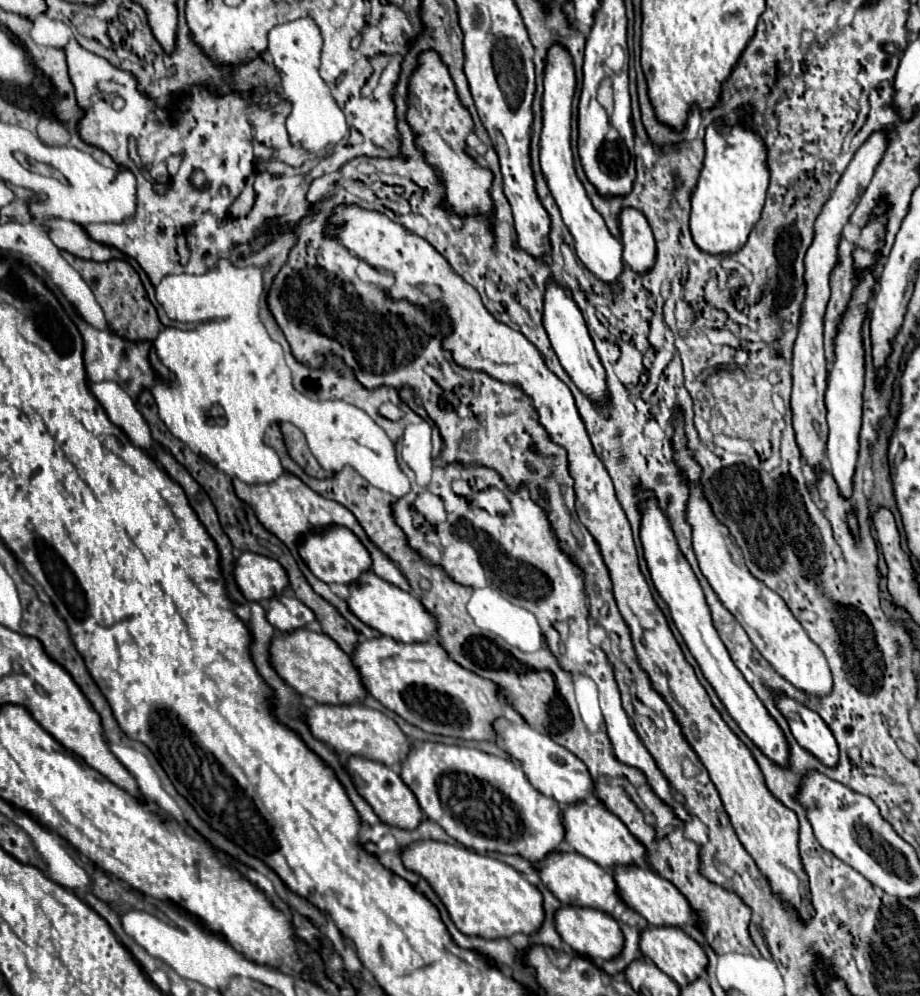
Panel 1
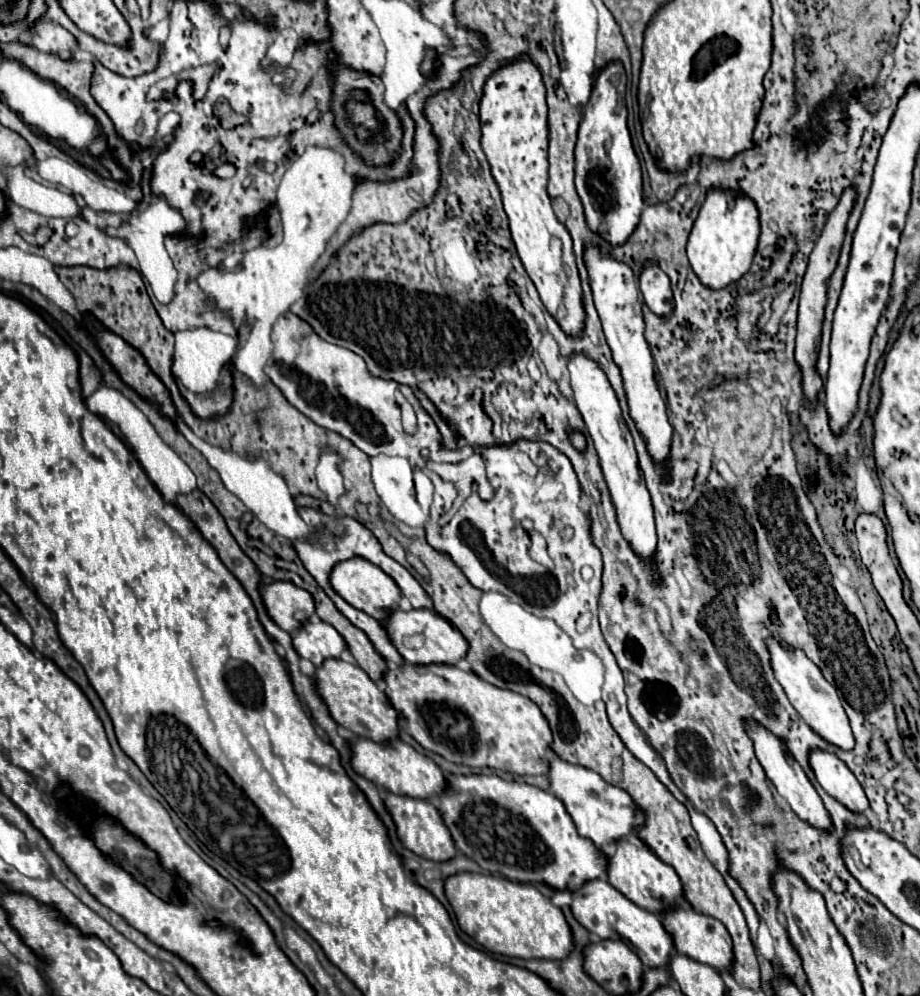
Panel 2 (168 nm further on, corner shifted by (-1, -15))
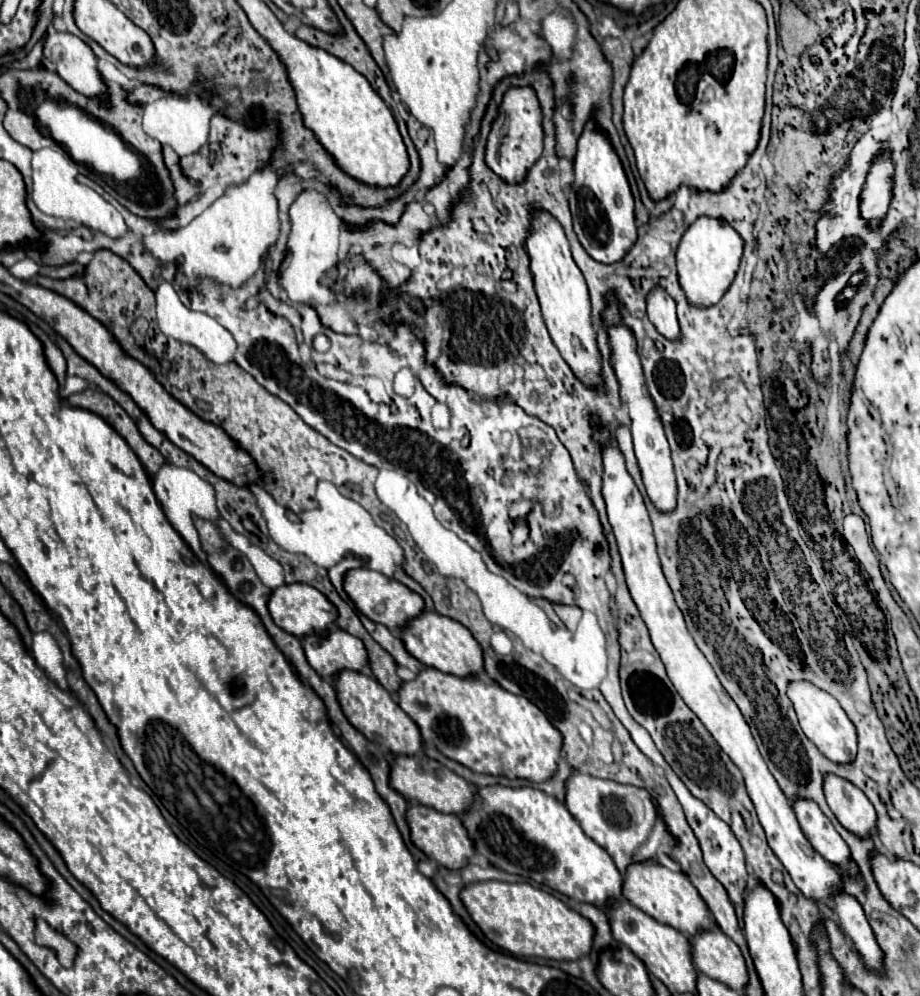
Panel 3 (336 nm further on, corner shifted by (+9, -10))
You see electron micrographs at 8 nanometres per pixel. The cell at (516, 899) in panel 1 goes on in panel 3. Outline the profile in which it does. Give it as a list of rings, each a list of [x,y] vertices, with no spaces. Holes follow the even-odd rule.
[[[477,882],[469,884],[461,892],[461,900],[471,918],[485,932],[485,936],[499,948],[515,956],[549,958],[549,960],[577,960],[591,952],[595,926],[571,910],[553,894],[533,888],[531,884],[507,884],[507,882]]]

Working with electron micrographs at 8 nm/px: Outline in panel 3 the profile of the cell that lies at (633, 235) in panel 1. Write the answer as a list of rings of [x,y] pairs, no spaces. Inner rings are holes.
[[[655,288],[649,294],[647,314],[659,334],[663,334],[667,340],[679,340],[681,328],[675,314],[675,302],[663,288]]]

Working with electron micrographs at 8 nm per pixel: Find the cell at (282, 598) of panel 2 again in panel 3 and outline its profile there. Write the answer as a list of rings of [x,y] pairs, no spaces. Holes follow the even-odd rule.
[[[285,584],[275,588],[269,598],[269,612],[279,628],[297,638],[311,634],[315,626],[317,626],[317,636],[327,636],[327,632],[335,626],[337,618],[337,608],[319,590],[315,590],[309,584]]]

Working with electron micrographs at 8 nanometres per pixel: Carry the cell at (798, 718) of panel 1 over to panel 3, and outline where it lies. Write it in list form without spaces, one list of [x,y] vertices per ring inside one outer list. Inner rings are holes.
[[[827,774],[825,798],[831,812],[835,814],[835,818],[841,822],[845,830],[849,830],[857,838],[873,836],[877,826],[877,812],[857,786],[835,774]]]

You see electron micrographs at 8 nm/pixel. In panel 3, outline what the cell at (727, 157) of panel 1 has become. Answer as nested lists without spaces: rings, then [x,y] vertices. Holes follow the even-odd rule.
[[[705,216],[697,218],[683,234],[681,244],[677,248],[679,284],[689,304],[697,308],[709,308],[717,304],[723,298],[723,294],[729,290],[737,274],[741,254],[743,254],[743,238],[727,222],[717,218],[705,218]]]

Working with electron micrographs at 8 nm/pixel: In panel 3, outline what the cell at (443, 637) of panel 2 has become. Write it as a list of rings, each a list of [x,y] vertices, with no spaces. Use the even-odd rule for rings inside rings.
[[[423,612],[413,618],[409,626],[401,634],[405,648],[411,656],[415,656],[425,666],[437,668],[447,674],[461,674],[461,678],[477,678],[485,672],[483,668],[483,650],[481,644],[473,638],[473,634],[457,620],[441,616],[437,612]]]

